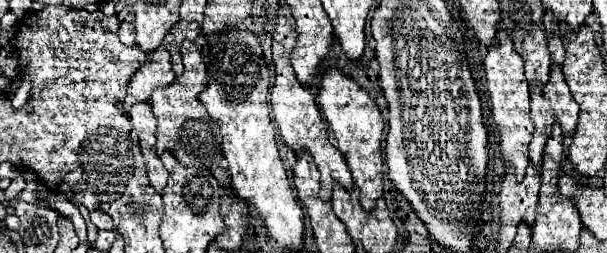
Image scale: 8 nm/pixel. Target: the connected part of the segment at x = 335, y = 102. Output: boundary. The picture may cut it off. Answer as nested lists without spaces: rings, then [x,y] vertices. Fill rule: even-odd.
[[[326,70],[318,84],[316,104],[322,118],[328,124],[330,142],[344,154],[354,184],[360,188],[360,204],[366,210],[372,210],[376,200],[382,196],[382,152],[380,152],[382,140],[380,138],[382,138],[384,122],[376,102],[358,82],[348,78],[344,72]]]

